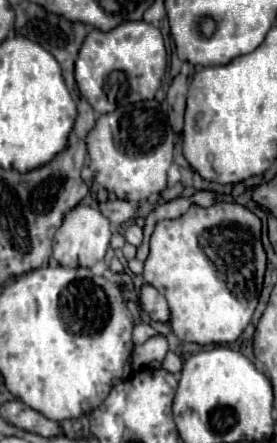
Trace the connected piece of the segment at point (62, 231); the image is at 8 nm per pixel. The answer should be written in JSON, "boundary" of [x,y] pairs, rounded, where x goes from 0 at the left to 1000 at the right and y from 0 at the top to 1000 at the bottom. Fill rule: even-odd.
{"boundary":[[[267,465],[238,488],[224,510],[202,519],[195,533],[195,582],[224,596],[224,600],[303,600],[303,605],[332,605],[347,591],[375,587],[375,573],[397,555],[397,501],[390,492],[375,492],[375,483],[361,483],[361,474],[332,470],[332,465]]]}

